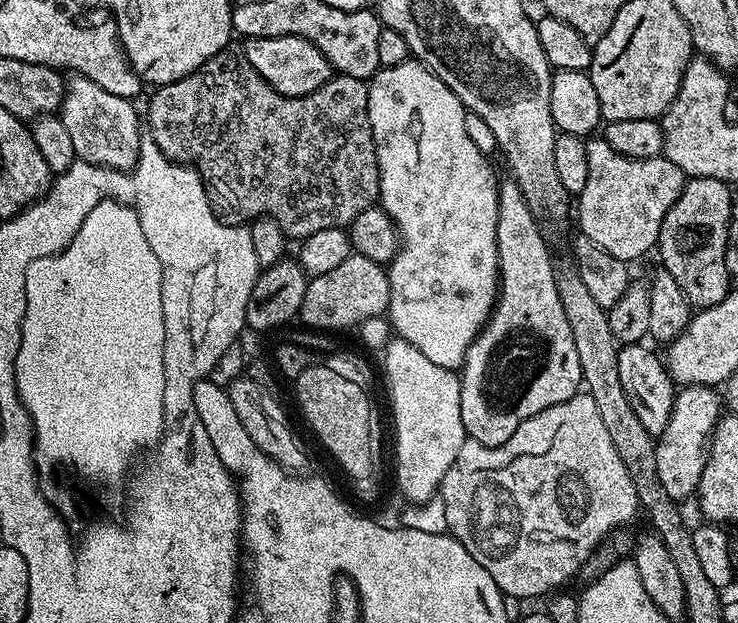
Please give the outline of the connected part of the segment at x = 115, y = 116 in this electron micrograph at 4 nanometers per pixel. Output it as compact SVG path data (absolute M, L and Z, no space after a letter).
M73 75L67 81L64 89L64 102L60 106L58 117L65 124L77 157L87 164L97 164L103 168L113 168L119 172L130 172L136 167L140 157L140 142L142 139L142 120L136 117L135 103L126 98L118 98L118 94L106 94L102 86L90 82L90 78Z

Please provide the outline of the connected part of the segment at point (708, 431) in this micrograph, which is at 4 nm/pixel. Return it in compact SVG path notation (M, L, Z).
M693 384L681 387L677 391L670 422L666 422L666 430L662 430L662 434L656 440L658 479L661 480L666 494L670 494L670 498L684 502L687 496L695 497L702 470L706 466L712 432L716 429L721 415L722 396L715 387Z

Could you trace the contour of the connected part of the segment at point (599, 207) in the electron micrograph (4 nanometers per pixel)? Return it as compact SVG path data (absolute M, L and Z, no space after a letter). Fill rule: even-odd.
M592 138L586 143L586 163L590 165L590 175L586 178L586 190L578 193L580 200L580 229L583 235L592 239L595 244L602 246L614 258L625 262L633 262L639 256L657 247L662 222L674 206L678 194L684 189L685 175L674 162L670 162L662 154L654 158L630 158L618 154L603 138Z

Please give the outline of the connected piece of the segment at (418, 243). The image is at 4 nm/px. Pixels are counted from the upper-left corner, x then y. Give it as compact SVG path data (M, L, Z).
M408 59L404 64L381 68L368 84L368 113L370 114L370 126L372 136L376 139L376 157L378 158L378 170L380 171L380 199L379 207L390 214L390 218L396 224L396 232L400 235L400 248L396 251L396 257L387 265L386 271L390 282L390 302L386 316L391 321L391 331L397 337L410 346L414 346L434 366L442 366L453 370L459 369L464 363L468 348L474 342L474 338L484 329L492 309L496 306L496 298L500 286L500 259L498 258L498 179L496 172L488 165L489 157L482 150L474 146L473 139L466 134L464 103L438 77L429 70L425 64L415 59Z

